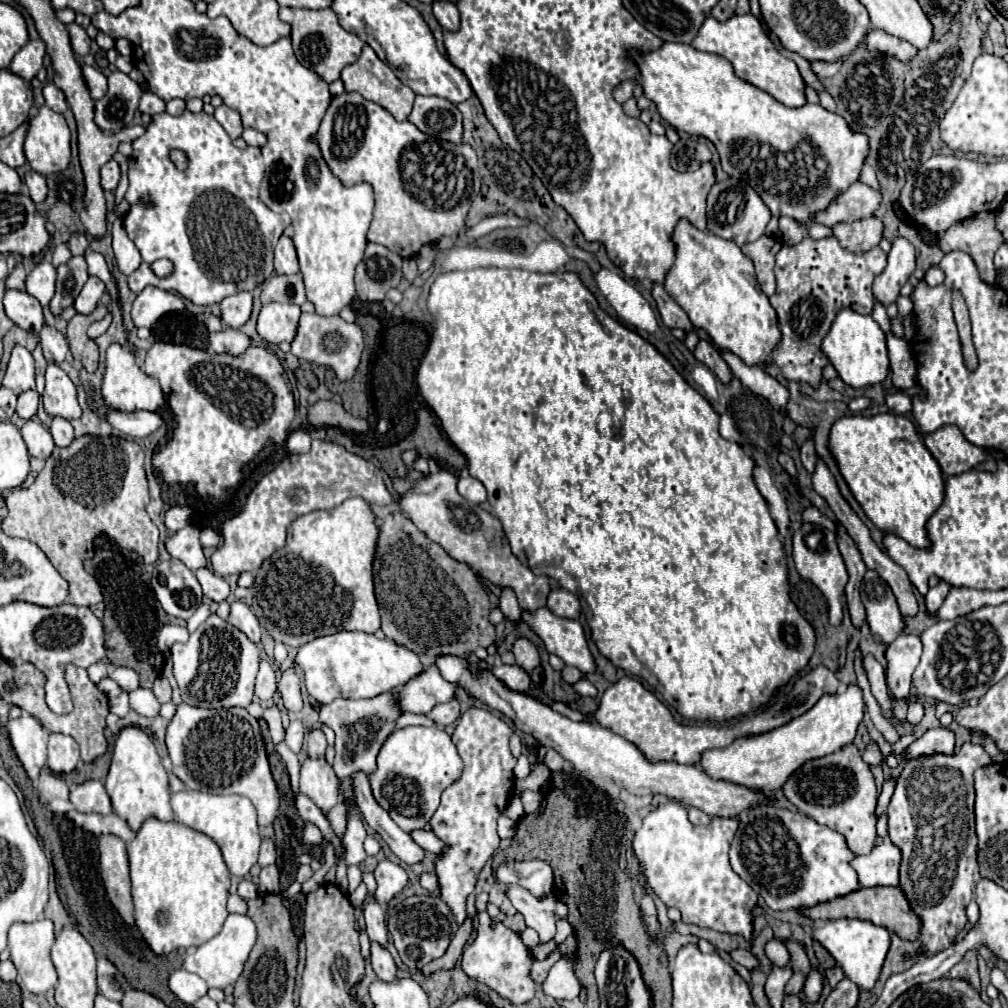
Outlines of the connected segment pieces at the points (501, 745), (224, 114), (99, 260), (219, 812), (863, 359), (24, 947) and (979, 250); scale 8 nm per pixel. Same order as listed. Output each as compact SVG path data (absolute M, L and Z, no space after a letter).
M476 707L468 709L460 717L460 723L452 735L452 741L464 761L464 771L460 781L442 793L442 803L436 809L430 825L434 835L448 843L448 851L440 855L436 865L436 875L442 893L440 897L454 911L458 925L462 925L466 919L466 899L474 891L478 871L494 855L500 843L496 833L496 819L508 805L508 797L512 795L514 787L512 769L516 761L510 753L510 737L512 729L506 721Z
M220 105L214 109L214 119L224 127L224 131L230 135L230 139L240 137L244 131L240 115L234 109L228 109L226 105Z
M86 251L86 261L88 261L88 273L90 275L98 275L108 285L108 293L110 293L112 301L118 301L118 289L114 285L114 277L110 275L104 257L94 253L94 251Z
M178 791L172 793L172 811L174 819L194 831L200 831L208 835L224 855L224 861L230 869L232 875L236 877L246 877L250 867L258 861L258 849L262 843L258 823L256 823L256 809L252 801L240 795L210 795L210 793L200 793L200 791Z
M842 309L836 315L828 335L822 341L822 351L834 365L838 377L850 387L868 387L882 383L890 369L884 331L870 315L860 315L850 309Z
M48 919L34 921L34 923L16 923L8 933L8 949L10 957L22 977L26 989L34 995L42 995L56 985L56 969L50 959L50 947L54 941L54 925Z
M978 213L946 229L938 245L944 253L956 249L966 251L974 259L980 277L988 283L988 273L992 273L992 257L1000 241L1004 239L994 227L994 213Z

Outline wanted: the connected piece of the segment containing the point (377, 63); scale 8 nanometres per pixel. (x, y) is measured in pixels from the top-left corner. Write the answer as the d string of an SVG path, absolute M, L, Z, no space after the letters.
M366 45L366 47L362 49L362 53L360 53L360 57L358 57L356 63L344 67L340 79L344 81L346 91L356 91L356 93L360 93L360 95L366 97L366 99L370 99L370 101L374 101L374 103L378 103L378 105L384 105L384 109L388 109L398 121L408 119L408 115L410 115L410 111L412 111L412 103L414 103L416 93L414 93L412 89L408 89L408 87L394 75L394 71L392 71L386 63L382 63L382 61L378 59L378 55L374 53L374 49L372 49L370 45Z

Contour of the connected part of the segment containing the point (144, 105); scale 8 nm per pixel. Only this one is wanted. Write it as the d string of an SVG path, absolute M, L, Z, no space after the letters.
M152 91L142 93L142 99L140 99L140 111L142 113L158 115L158 113L164 113L164 109L166 109L166 103L160 97L156 97Z

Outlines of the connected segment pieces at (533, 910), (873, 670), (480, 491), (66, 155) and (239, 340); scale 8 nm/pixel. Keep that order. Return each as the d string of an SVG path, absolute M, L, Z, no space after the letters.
M508 885L506 895L508 895L510 903L514 905L514 909L524 915L526 925L538 931L540 943L546 943L556 933L554 913L556 915L567 913L568 915L568 907L562 901L556 901L556 899L538 901L530 891L526 891L520 885Z
M866 655L862 659L862 665L866 669L866 675L868 675L868 681L870 681L870 687L872 687L872 695L878 699L882 711L892 709L892 699L890 699L888 689L886 689L884 667L874 659L874 655Z
M460 477L458 491L460 491L460 495L464 499L468 499L472 503L484 503L486 501L484 485L478 479L474 479L474 477Z
M46 105L38 107L36 115L28 121L28 129L26 129L26 137L24 137L24 155L30 163L30 167L42 175L58 173L60 169L68 167L68 161L70 161L70 129L68 129L68 125L60 113L54 113Z
M224 327L222 331L210 333L208 343L210 343L210 347L212 347L216 353L240 355L240 353L244 353L244 349L250 345L250 339L248 339L248 335L244 335L244 333L238 331L238 329Z

